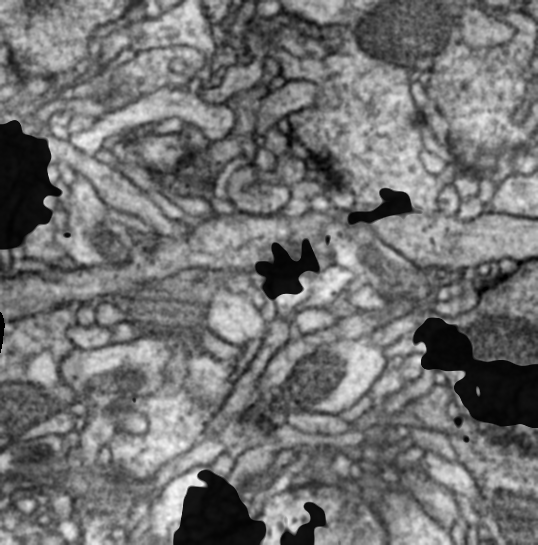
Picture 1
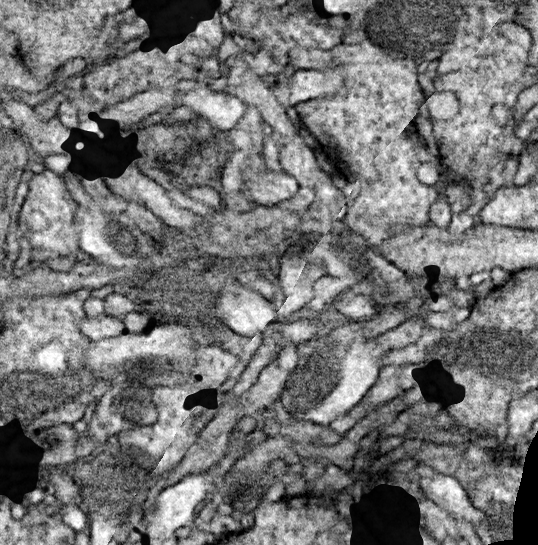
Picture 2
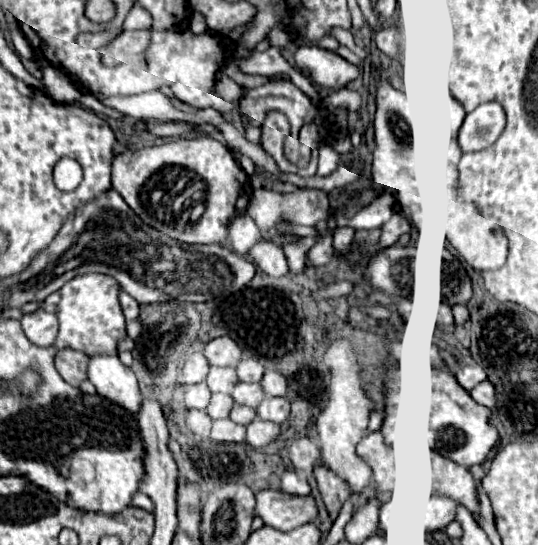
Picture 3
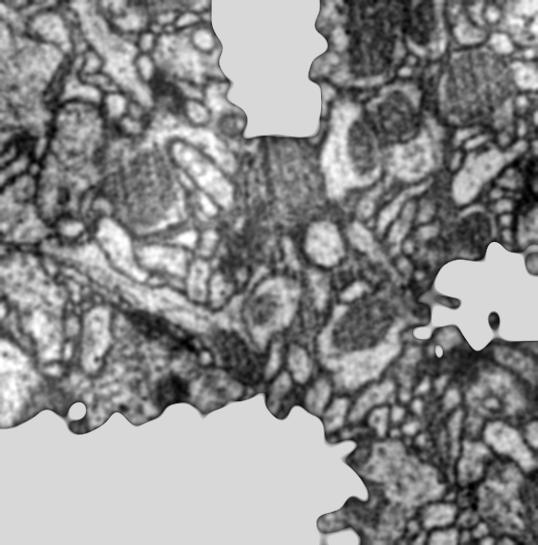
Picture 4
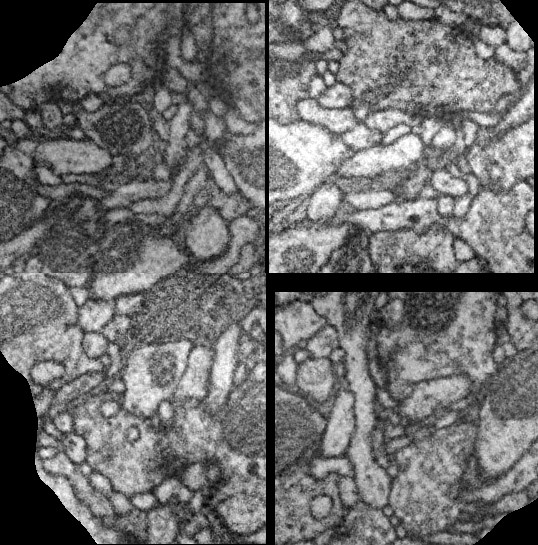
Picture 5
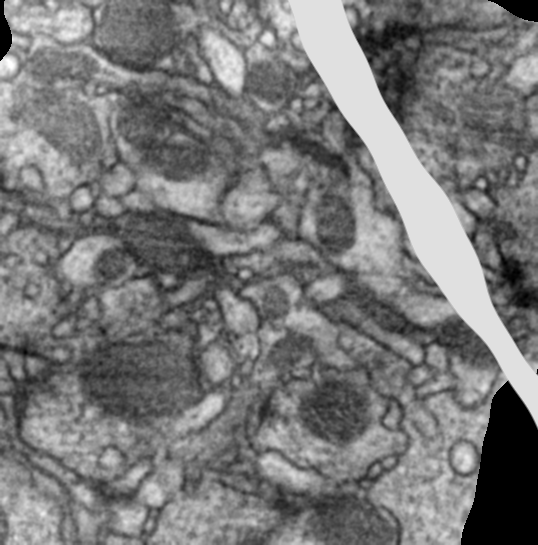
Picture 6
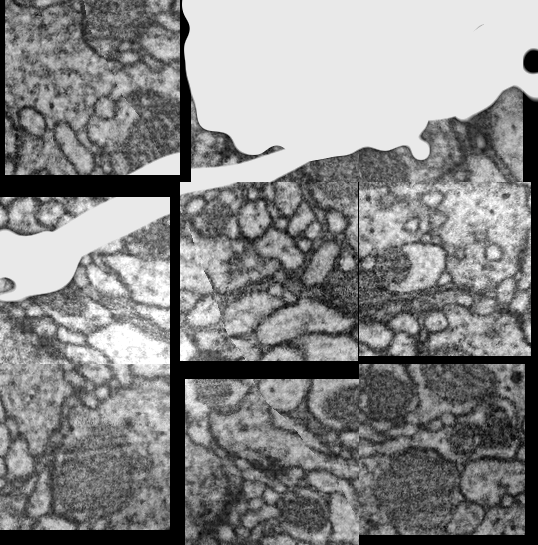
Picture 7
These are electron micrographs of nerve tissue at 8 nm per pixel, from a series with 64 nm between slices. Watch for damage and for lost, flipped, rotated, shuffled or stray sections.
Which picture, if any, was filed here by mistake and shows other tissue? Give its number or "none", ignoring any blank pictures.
3

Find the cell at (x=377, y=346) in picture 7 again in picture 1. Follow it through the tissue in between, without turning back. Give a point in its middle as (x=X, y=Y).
(x=121, y=333)

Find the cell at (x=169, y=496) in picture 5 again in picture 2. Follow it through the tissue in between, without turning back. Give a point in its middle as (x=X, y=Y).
(x=59, y=164)

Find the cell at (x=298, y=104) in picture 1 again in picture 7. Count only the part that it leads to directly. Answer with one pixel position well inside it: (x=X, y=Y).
(x=163, y=46)

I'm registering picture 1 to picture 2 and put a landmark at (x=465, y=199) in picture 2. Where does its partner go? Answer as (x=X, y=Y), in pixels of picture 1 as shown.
(x=473, y=189)

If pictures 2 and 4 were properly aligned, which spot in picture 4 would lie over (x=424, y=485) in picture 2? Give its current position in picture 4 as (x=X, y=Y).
(x=488, y=414)

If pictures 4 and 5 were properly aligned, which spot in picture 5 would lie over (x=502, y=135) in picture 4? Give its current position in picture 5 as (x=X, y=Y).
(x=22, y=154)

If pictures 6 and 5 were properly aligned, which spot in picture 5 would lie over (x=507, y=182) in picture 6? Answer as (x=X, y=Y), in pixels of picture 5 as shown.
(x=345, y=59)

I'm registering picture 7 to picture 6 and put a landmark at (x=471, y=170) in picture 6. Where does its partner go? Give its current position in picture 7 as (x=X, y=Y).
(x=112, y=408)

